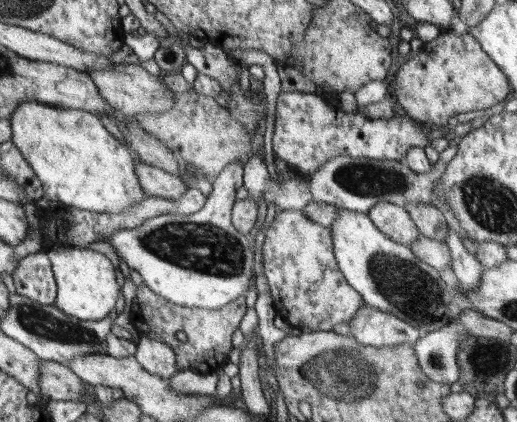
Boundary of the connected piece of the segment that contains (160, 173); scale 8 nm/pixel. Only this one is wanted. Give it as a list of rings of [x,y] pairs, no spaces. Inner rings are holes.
[[[135,160],[135,168],[137,168],[137,176],[139,182],[145,190],[145,194],[149,196],[157,196],[157,198],[165,198],[165,200],[177,200],[181,196],[187,194],[187,186],[183,186],[183,182],[179,180],[179,176],[171,176],[169,172],[149,166],[149,164],[139,164]]]

